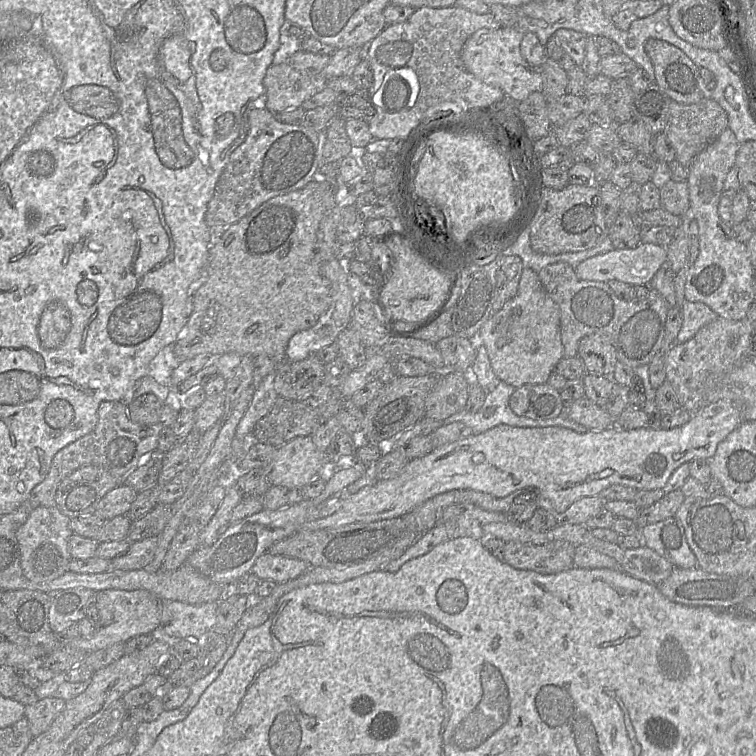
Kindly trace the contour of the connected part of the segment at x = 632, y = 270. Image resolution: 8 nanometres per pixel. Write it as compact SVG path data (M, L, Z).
M641 242L635 248L617 249L597 254L582 261L576 268L576 275L582 280L608 282L617 280L631 286L649 285L661 265L667 260L666 247Z

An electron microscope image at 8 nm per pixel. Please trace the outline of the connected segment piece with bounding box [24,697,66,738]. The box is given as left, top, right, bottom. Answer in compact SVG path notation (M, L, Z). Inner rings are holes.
M47 697L25 706L24 717L30 724L31 734L34 738L50 727L64 709L65 704L66 701L61 698Z

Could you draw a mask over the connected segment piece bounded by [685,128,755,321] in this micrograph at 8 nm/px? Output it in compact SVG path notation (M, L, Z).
M726 128L708 144L688 166L689 215L698 223L699 254L690 265L686 283L685 299L706 304L718 317L739 321L746 317L755 302L752 283L754 266L750 261L746 243L733 237L732 222L724 222L718 213L724 181L735 165L740 143L733 131Z

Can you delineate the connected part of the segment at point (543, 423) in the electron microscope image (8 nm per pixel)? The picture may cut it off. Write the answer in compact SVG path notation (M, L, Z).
M498 379L495 386L491 390L486 391L485 401L477 412L469 412L463 409L444 419L443 425L452 422L462 422L472 430L472 434L485 432L500 424L524 428L556 426L569 428L578 433L588 431L583 425L571 420L565 411L555 418L543 420L518 416L509 406L510 396L515 391L515 387Z

